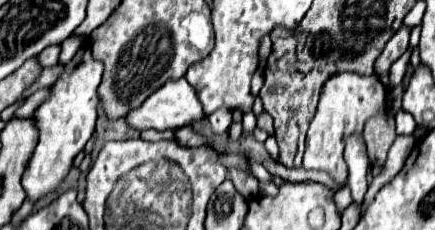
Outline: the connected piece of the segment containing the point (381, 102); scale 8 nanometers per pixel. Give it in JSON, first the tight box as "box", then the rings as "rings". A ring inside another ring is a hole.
{"box":[303,73,387,185],"rings":[[[337,73],[333,75],[321,91],[317,113],[311,121],[309,133],[307,133],[307,151],[303,157],[305,169],[317,169],[329,173],[339,185],[345,183],[347,171],[343,161],[343,141],[351,133],[361,133],[365,121],[379,113],[379,109],[385,109],[387,105],[387,89],[383,89],[377,75],[365,77],[357,73]]]}

